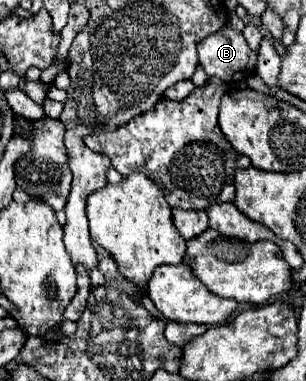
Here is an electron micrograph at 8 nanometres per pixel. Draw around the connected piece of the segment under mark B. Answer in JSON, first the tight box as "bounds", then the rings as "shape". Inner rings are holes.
{"bounds":[197,26,257,82],"shape":[[[225,26],[207,40],[197,44],[199,64],[207,76],[217,76],[225,82],[239,82],[255,74],[257,54],[247,46],[241,32]]]}

